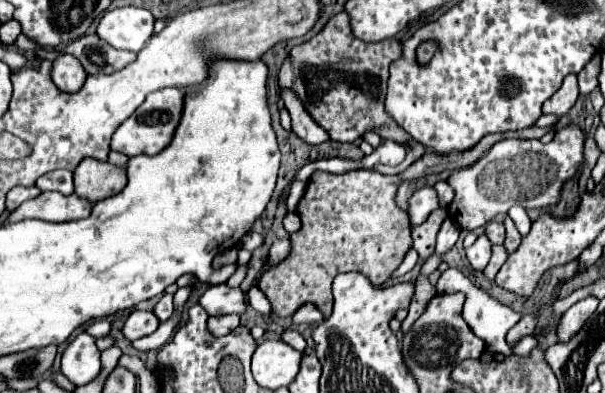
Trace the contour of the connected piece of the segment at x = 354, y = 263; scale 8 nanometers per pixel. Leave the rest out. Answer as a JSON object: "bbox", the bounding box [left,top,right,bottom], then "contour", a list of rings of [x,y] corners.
{"bbox":[259,127,549,319],"contour":[[[527,127],[519,131],[489,133],[467,151],[453,151],[447,155],[427,151],[423,159],[415,161],[401,175],[381,175],[369,169],[355,169],[341,175],[315,171],[297,207],[303,225],[291,235],[291,255],[277,267],[263,273],[263,279],[259,281],[259,289],[273,305],[273,313],[279,317],[291,317],[301,305],[313,303],[327,319],[333,309],[331,283],[335,275],[357,271],[363,273],[375,287],[383,285],[391,277],[391,273],[401,265],[405,253],[411,249],[411,227],[407,227],[407,215],[403,215],[403,211],[395,205],[395,191],[401,179],[419,179],[447,169],[455,171],[465,165],[473,165],[501,139],[539,139],[547,131],[549,129]]]}

